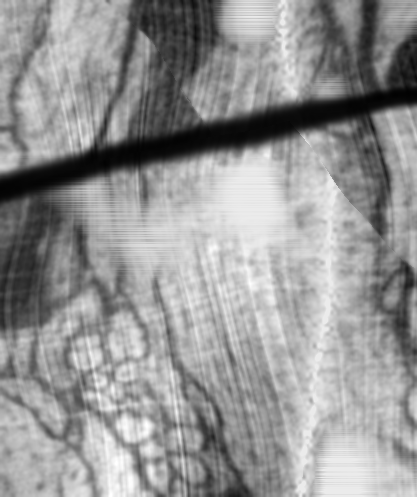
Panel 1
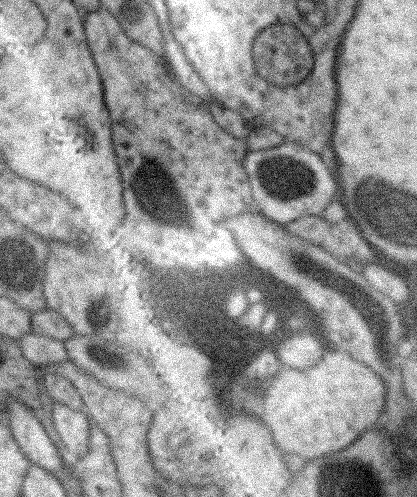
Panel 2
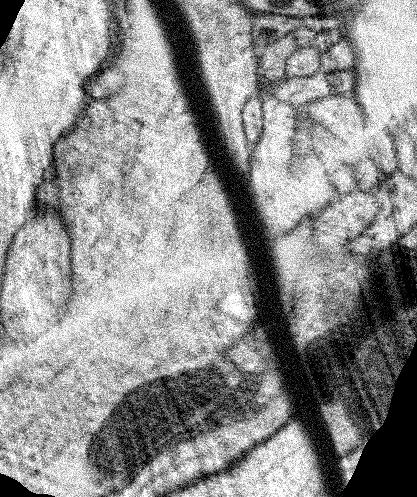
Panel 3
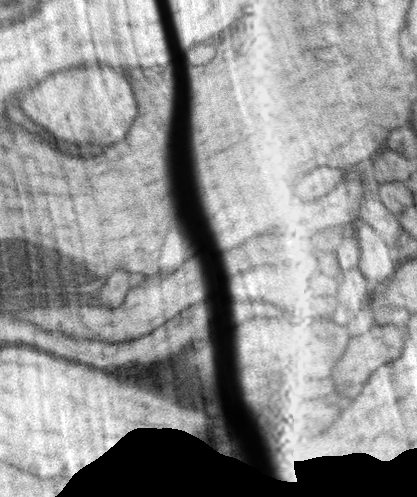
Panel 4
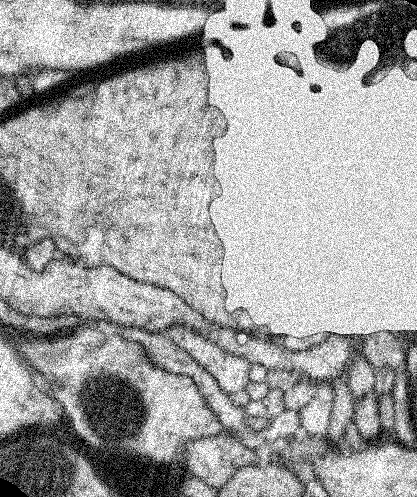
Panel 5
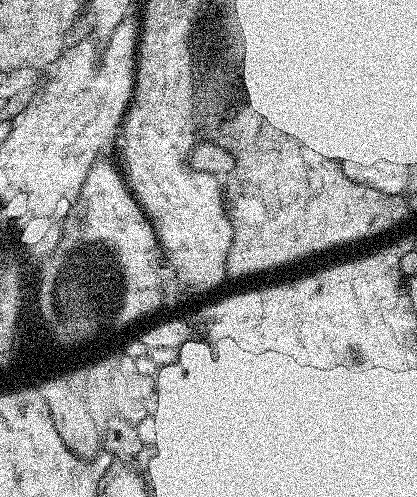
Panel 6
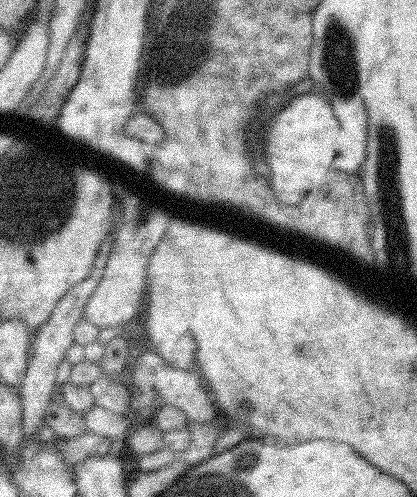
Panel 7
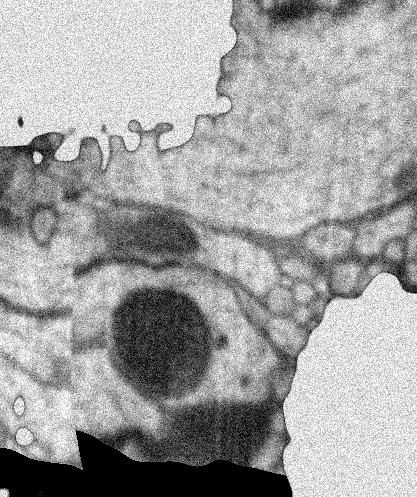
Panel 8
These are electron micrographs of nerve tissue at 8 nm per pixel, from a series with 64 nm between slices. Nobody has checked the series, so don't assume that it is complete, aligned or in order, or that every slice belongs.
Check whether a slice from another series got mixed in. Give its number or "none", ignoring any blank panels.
2

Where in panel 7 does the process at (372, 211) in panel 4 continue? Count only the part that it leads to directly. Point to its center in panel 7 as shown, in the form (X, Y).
(72, 451)

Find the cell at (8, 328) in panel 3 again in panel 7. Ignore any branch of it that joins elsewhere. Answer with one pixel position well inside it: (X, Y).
(306, 145)

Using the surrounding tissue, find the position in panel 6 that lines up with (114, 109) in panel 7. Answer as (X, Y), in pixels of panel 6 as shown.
(178, 139)

